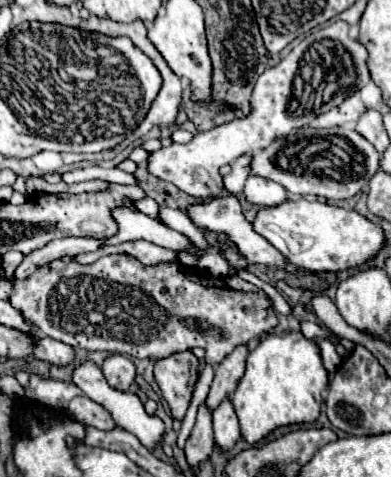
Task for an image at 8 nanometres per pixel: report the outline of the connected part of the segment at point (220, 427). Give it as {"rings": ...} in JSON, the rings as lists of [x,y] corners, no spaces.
{"rings":[[[224,400],[212,414],[214,418],[214,438],[216,438],[216,446],[220,448],[220,452],[230,452],[236,444],[236,440],[240,440],[240,426],[238,426],[238,418],[234,414],[232,402]]]}

